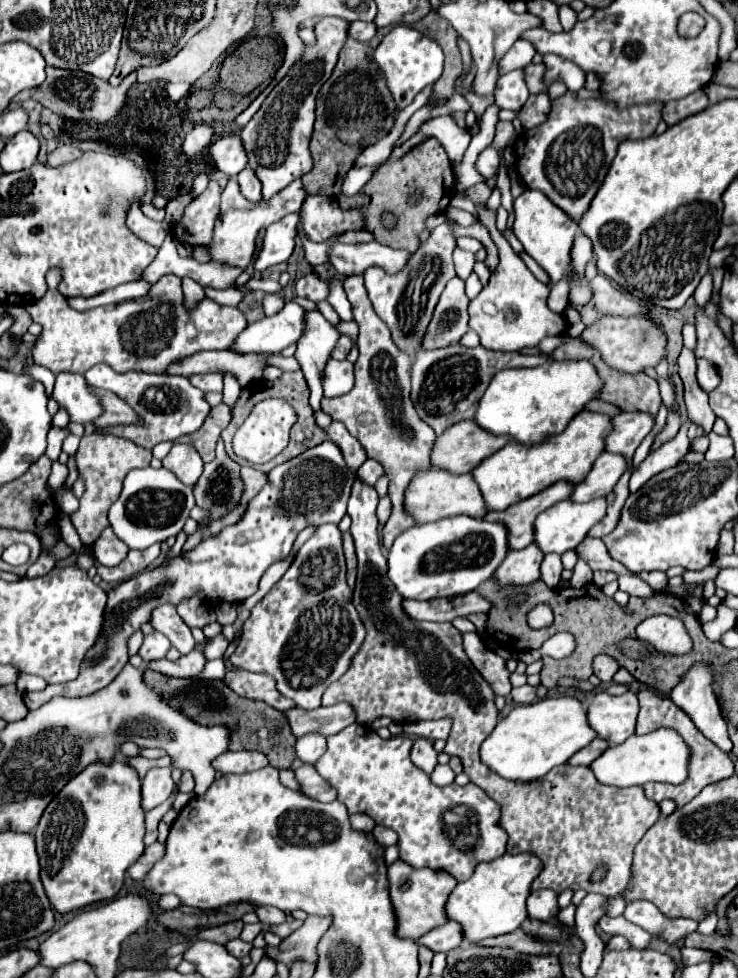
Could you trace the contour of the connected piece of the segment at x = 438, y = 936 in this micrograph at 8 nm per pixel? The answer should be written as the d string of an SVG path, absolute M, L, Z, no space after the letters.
M444 923L440 927L434 927L432 931L422 935L420 939L416 939L416 943L432 949L434 953L440 953L440 951L448 953L462 943L460 925L458 923Z

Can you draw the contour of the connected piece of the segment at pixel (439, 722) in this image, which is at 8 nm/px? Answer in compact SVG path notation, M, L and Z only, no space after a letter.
M434 719L434 721L416 721L416 723L406 723L404 733L414 735L414 737L428 737L430 741L436 739L448 739L452 727L452 719Z

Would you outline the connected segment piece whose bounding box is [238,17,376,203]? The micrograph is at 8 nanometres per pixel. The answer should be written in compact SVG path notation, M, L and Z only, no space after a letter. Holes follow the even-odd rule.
M324 17L322 21L316 23L314 33L316 33L316 41L312 45L304 45L302 57L290 67L286 77L270 91L270 95L256 111L256 115L240 131L242 145L248 159L258 159L258 165L254 167L256 173L252 169L244 169L238 173L240 193L252 203L258 203L262 197L264 199L270 197L272 177L280 177L280 165L312 165L308 143L310 143L312 125L314 125L314 109L316 109L314 97L318 95L326 79L332 75L332 69L336 65L344 39L348 35L360 41L372 39L372 35L376 33L376 25L364 23L364 21L346 23L344 19L338 19L338 17ZM260 183L262 183L262 193L260 193Z

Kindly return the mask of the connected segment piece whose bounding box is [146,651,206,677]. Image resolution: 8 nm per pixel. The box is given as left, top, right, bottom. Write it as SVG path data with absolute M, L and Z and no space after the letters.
M192 651L190 655L180 657L176 663L168 659L160 659L156 663L148 663L146 667L152 667L154 671L160 671L164 675L176 675L176 677L198 677L206 665L206 657L200 651Z

